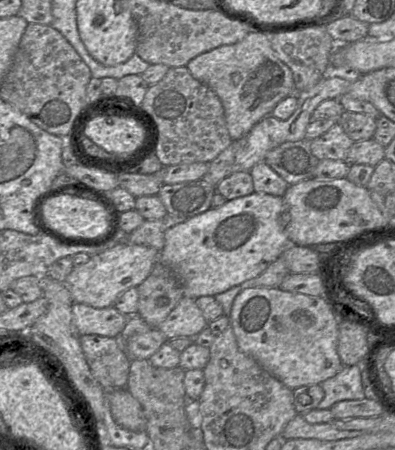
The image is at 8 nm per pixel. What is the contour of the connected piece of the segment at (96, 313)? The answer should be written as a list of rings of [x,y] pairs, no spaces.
[[[74,302],[72,312],[74,325],[80,335],[93,334],[117,338],[128,321],[128,316],[114,306],[95,308]]]

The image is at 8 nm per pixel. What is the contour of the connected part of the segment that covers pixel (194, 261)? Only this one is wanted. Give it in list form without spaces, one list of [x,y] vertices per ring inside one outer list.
[[[254,192],[248,196],[229,200],[219,208],[210,208],[202,214],[169,228],[165,232],[164,242],[164,247],[159,253],[159,262],[178,279],[185,297],[197,299],[226,292],[234,286],[261,275],[290,245],[285,232],[283,197]]]

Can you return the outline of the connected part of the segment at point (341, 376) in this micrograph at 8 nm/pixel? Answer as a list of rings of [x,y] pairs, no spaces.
[[[358,365],[343,366],[334,377],[325,380],[320,385],[324,390],[324,398],[317,409],[330,409],[335,403],[343,400],[365,398]]]

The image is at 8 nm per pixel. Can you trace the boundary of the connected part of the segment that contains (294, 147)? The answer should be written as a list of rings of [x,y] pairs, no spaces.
[[[304,139],[297,142],[283,143],[270,151],[263,162],[270,166],[290,186],[313,179],[315,177],[315,169],[320,160],[312,154],[309,142]]]

